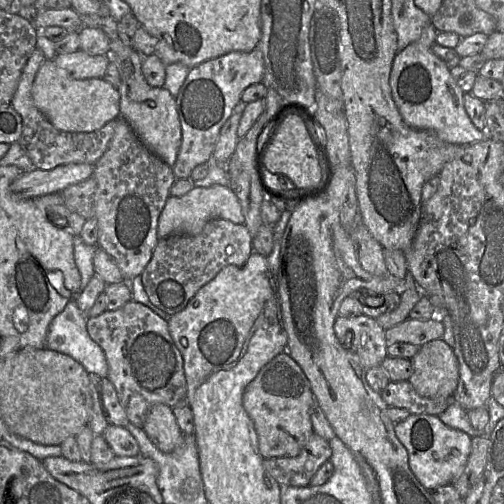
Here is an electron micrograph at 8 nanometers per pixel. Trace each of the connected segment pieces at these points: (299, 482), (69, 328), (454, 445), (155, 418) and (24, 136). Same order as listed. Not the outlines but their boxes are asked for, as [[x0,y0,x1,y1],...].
[[264,433,331,487],[44,299,108,378],[395,414,472,491],[142,405,184,453],[10,48,117,170]]

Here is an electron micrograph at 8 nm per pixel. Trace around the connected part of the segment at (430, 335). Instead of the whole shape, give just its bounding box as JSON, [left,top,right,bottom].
[385,317,444,347]

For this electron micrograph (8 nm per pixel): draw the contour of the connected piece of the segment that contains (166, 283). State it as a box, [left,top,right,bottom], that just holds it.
[141,219,254,316]

